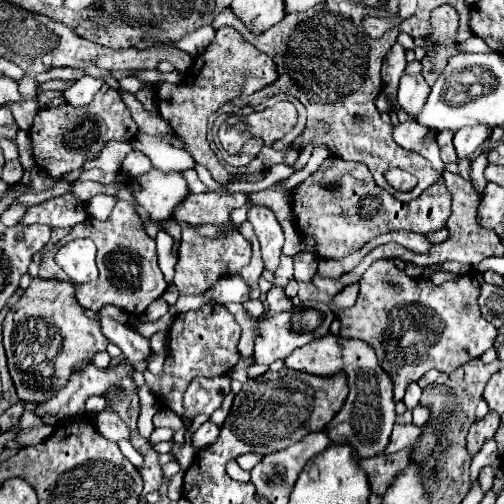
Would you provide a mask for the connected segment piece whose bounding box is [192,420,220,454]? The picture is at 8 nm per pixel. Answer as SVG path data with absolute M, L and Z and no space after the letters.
M208 420L208 422L204 422L204 424L194 432L194 436L192 436L194 452L198 454L200 450L204 450L204 448L212 446L212 444L216 442L216 438L218 438L218 432L220 432L220 428L218 428L216 424L212 424L210 420Z

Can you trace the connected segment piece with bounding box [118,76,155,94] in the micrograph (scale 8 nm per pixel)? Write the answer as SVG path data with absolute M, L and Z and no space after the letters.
M130 76L130 78L120 78L118 84L120 84L120 90L126 90L126 92L132 92L133 94L136 94L144 86L148 86L152 91L154 91L155 87L152 83L136 80L136 78L132 78L132 76Z

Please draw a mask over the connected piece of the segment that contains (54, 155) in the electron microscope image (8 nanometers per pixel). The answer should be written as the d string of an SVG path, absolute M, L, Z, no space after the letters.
M110 88L106 94L98 92L94 100L84 108L72 104L62 104L58 108L42 108L36 112L34 124L30 128L34 160L52 178L60 178L66 172L78 170L86 160L96 158L110 140L130 142L136 132L138 126L114 88Z

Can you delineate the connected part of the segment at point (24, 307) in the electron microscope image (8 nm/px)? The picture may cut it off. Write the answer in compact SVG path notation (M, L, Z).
M34 278L22 298L8 310L2 336L10 376L22 402L50 400L66 386L76 362L92 360L96 352L102 352L108 346L100 320L86 316L86 310L76 300L74 284L62 280Z

